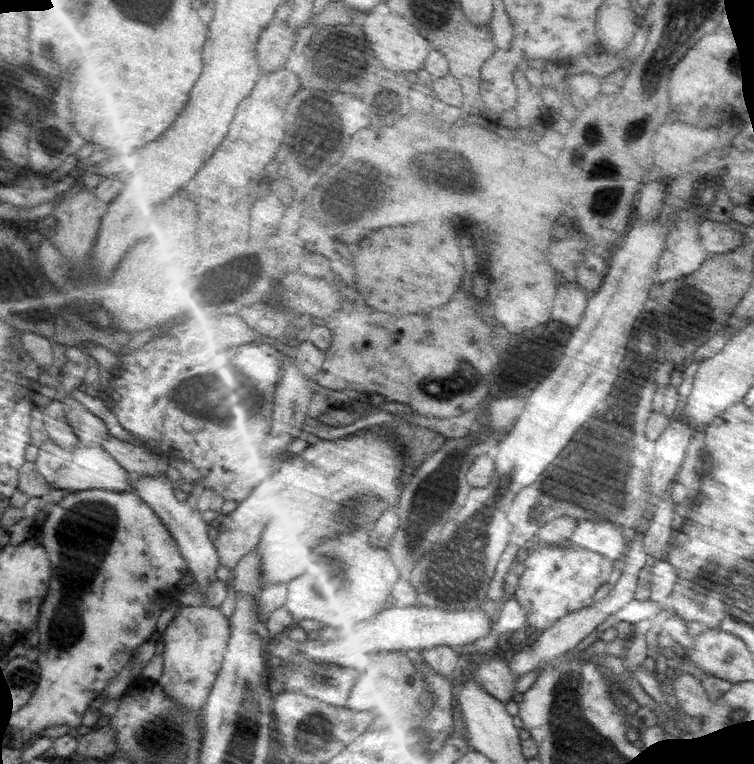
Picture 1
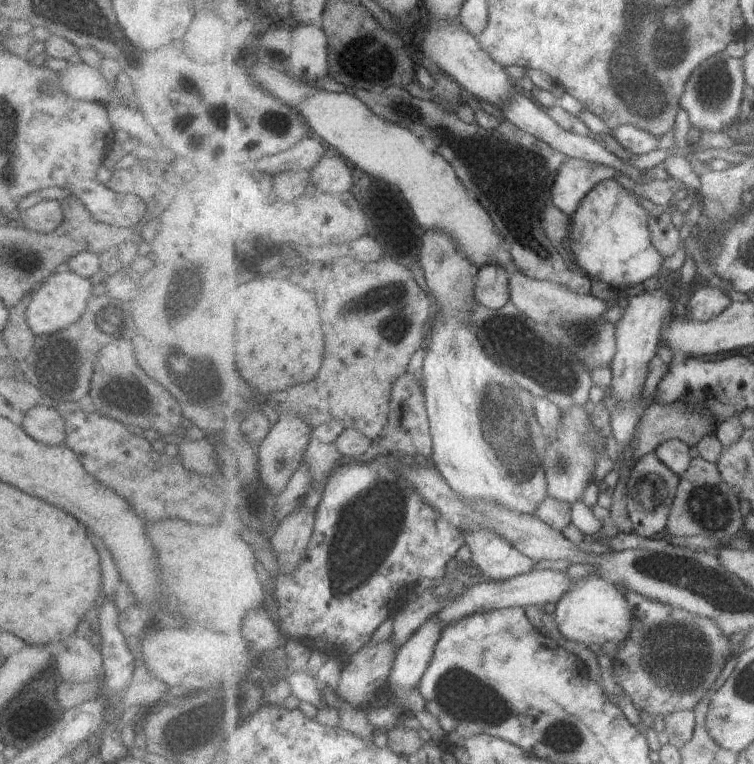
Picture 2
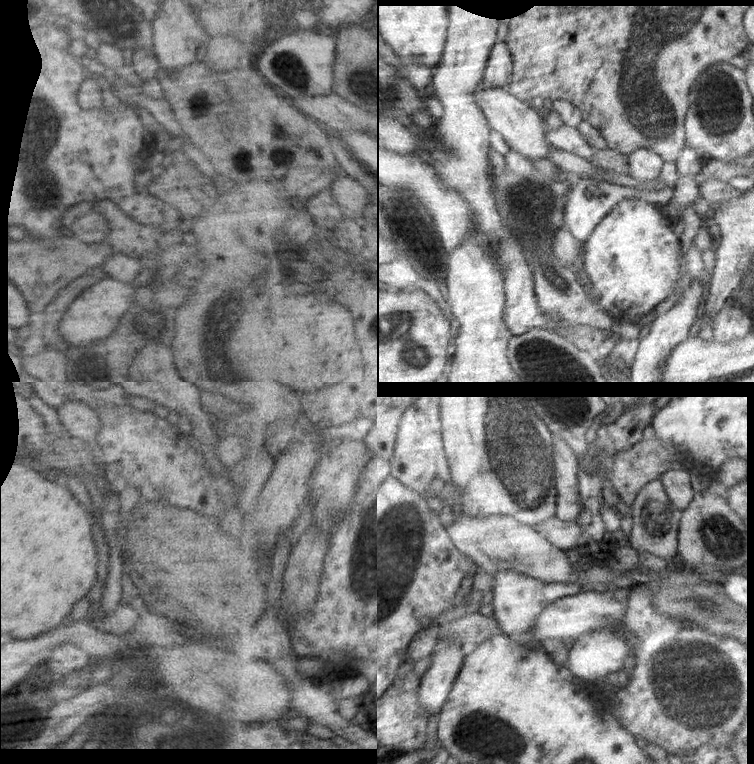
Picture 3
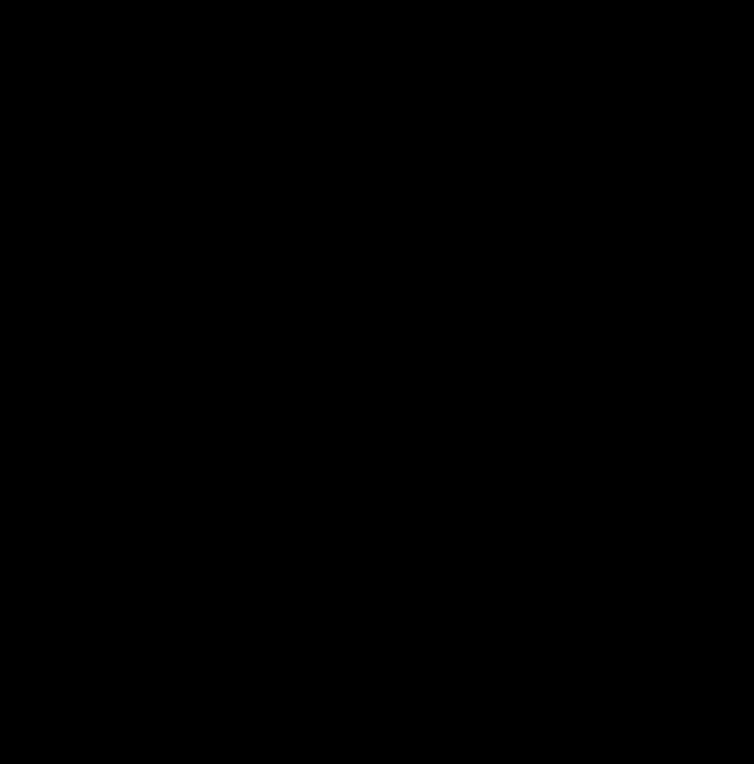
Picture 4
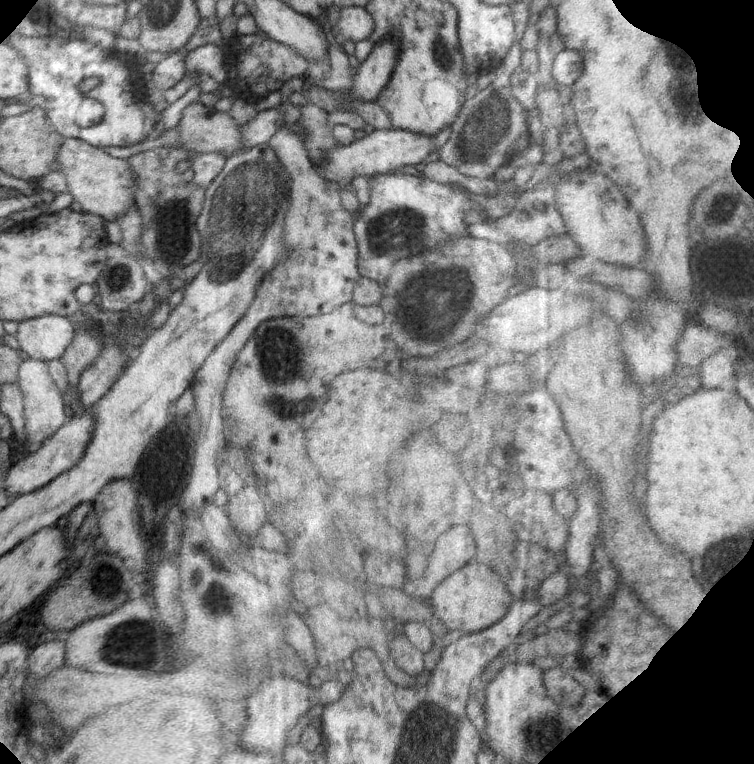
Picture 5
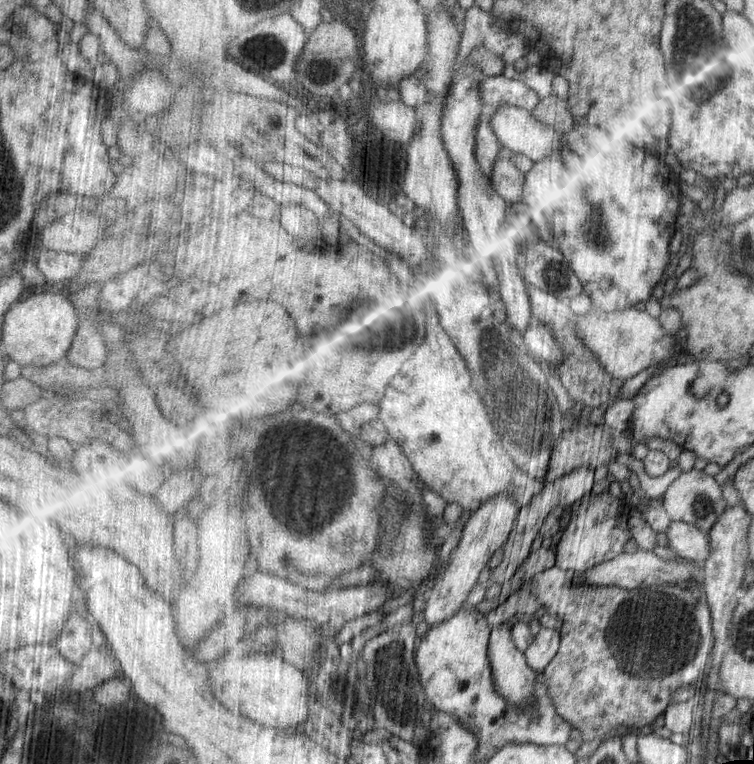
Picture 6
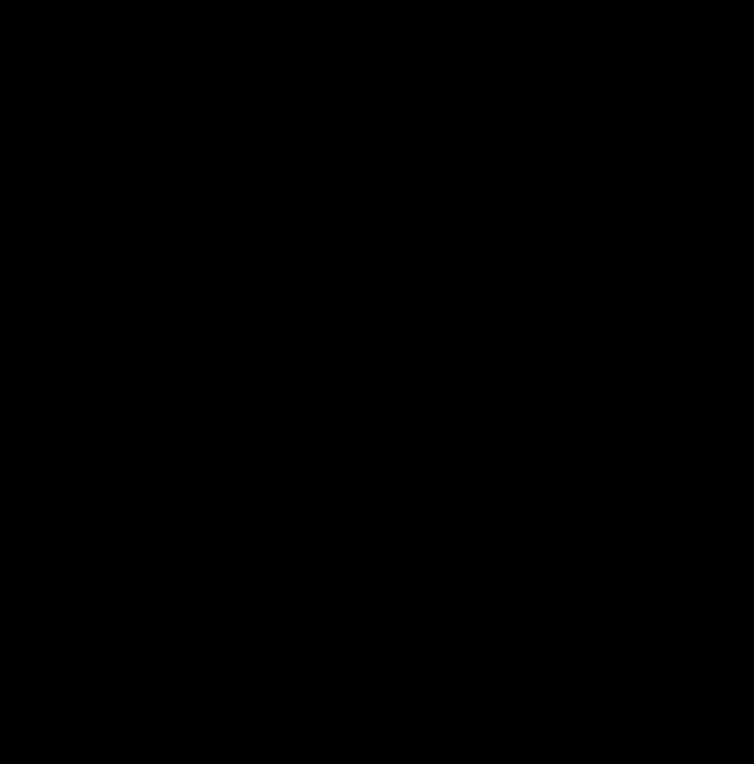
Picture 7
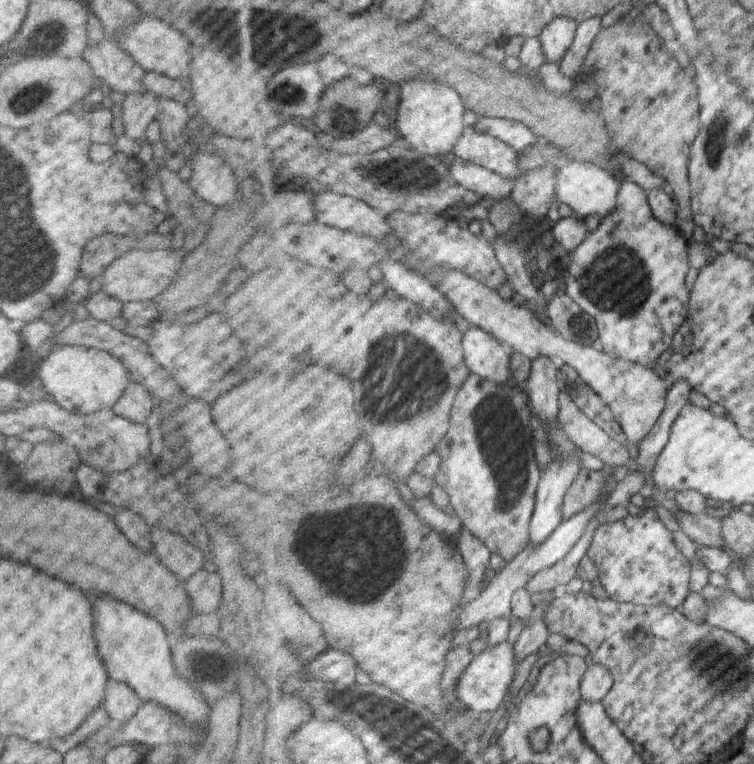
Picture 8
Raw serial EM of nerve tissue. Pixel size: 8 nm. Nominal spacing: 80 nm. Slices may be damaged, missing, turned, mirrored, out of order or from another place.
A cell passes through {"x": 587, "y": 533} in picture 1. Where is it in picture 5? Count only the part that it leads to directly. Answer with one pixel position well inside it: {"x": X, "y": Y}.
{"x": 46, "y": 335}

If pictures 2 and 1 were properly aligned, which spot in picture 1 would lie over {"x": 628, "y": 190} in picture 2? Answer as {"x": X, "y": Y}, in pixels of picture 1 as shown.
{"x": 606, "y": 588}

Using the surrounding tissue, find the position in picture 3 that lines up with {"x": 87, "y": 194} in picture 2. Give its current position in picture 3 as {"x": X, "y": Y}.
{"x": 124, "y": 201}

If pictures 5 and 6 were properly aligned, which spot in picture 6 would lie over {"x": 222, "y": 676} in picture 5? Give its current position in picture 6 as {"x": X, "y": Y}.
{"x": 199, "y": 71}

